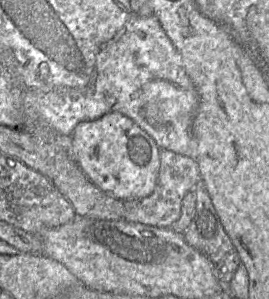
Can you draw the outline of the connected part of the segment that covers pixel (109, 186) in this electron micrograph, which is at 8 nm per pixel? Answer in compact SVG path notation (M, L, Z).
M120 112L78 123L71 134L72 158L86 177L104 193L125 201L143 198L155 188L160 157L155 141Z

